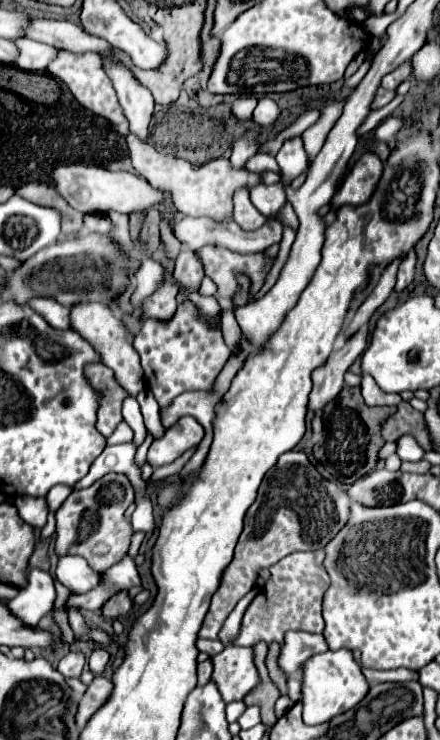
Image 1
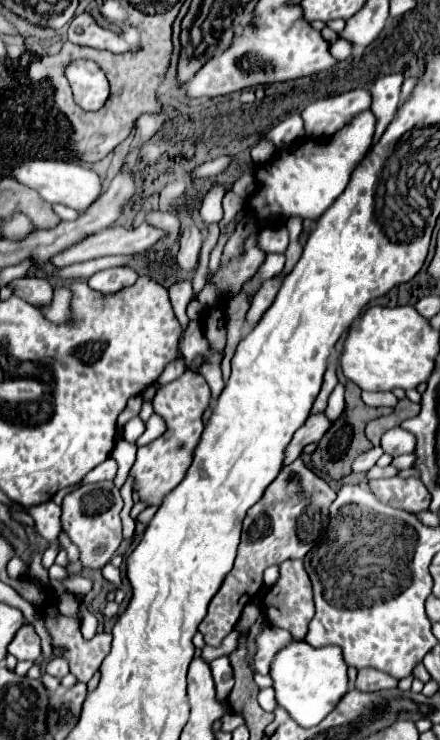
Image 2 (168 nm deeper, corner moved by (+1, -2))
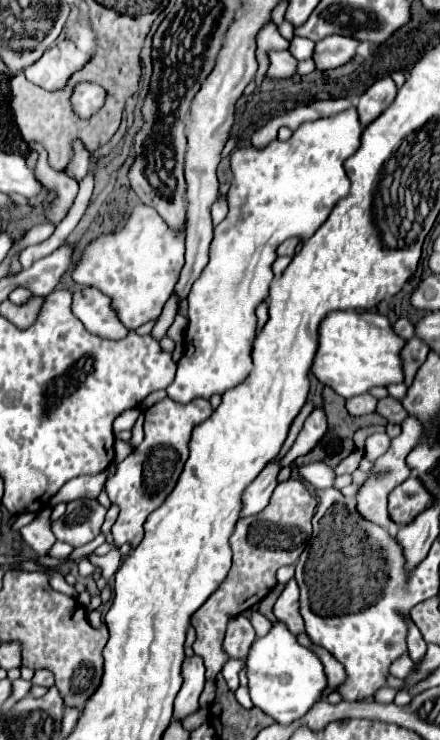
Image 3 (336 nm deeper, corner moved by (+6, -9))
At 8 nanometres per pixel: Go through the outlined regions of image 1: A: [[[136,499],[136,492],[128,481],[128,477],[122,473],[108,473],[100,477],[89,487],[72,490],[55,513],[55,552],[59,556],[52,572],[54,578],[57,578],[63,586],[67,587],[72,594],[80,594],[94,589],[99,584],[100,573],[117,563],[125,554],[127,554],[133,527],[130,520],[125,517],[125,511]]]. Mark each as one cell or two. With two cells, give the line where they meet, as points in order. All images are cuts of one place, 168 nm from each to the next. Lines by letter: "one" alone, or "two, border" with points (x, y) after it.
A: two, border (59, 556), (63, 554), (78, 554), (99, 573)

